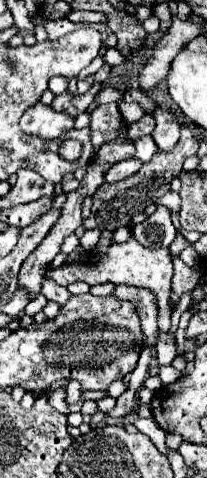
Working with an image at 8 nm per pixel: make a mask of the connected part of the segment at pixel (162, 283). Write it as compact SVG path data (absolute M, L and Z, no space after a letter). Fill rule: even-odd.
M134 237L126 243L116 243L112 241L108 251L104 255L96 253L84 253L78 263L64 263L58 269L52 269L46 273L48 279L60 283L60 285L70 285L74 281L88 281L90 285L102 285L102 283L114 283L114 285L132 285L138 289L148 289L156 295L156 305L158 305L158 329L160 333L168 333L170 329L170 315L172 309L168 309L168 297L170 297L170 281L172 281L172 259L167 248L146 249L142 247Z

